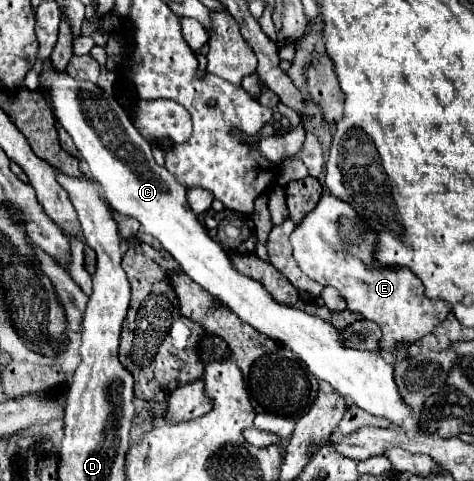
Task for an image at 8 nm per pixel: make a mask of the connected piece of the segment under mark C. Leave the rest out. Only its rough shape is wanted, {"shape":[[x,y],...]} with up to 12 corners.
{"shape":[[40,74],[116,212],[358,408],[420,434],[382,354],[240,274],[112,90]]}

